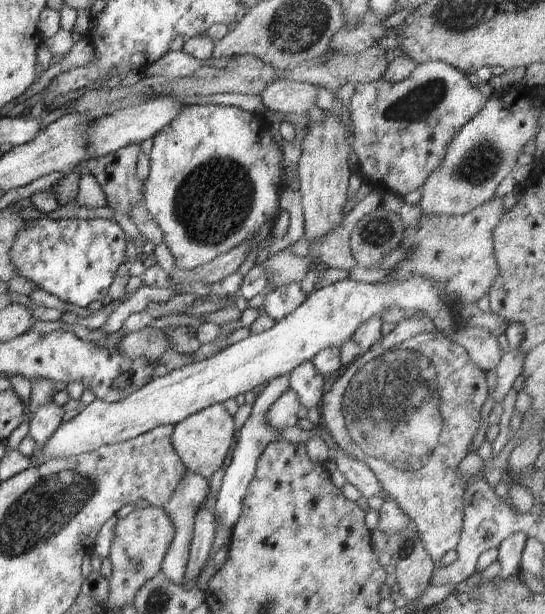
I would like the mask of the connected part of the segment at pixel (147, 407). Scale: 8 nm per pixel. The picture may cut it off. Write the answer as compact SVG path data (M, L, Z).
M376 275L374 282L358 282L350 279L335 281L328 287L310 293L305 302L294 313L291 313L286 319L276 322L270 330L261 334L251 333L246 339L240 340L230 347L225 347L217 354L205 360L195 361L178 369L173 369L164 377L154 376L148 383L145 383L135 392L129 393L127 398L119 402L110 403L95 399L72 419L62 422L57 430L33 451L29 460L35 467L40 467L43 463L46 464L47 461L53 459L68 459L72 456L93 452L102 446L131 440L153 430L155 427L179 424L179 421L185 420L188 416L202 411L212 404L235 399L238 394L255 390L257 386L266 384L279 375L289 374L299 363L311 361L320 350L329 347L340 348L346 340L352 338L355 329L363 321L372 316L381 318L383 310L387 310L389 306L403 308L406 314L423 311L425 315L437 322L436 313L441 310L442 306L445 306L445 302L439 296L438 285L427 280L427 277L411 277L405 281L387 278L387 280L381 282Z

